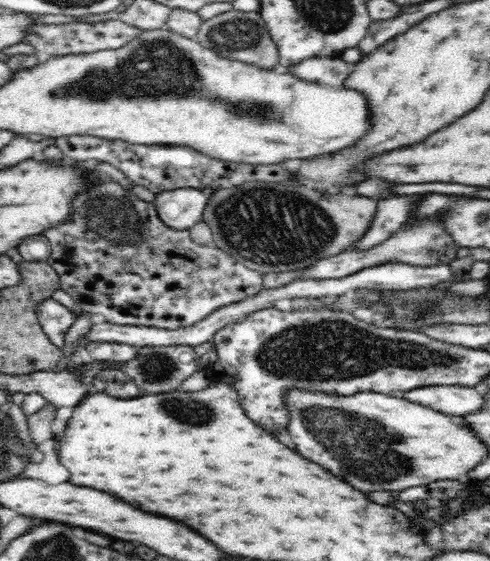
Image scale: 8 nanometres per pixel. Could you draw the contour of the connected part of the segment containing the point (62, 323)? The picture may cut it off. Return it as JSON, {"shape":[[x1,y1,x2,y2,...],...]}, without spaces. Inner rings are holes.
{"shape":[[52,297,39,301,35,312,37,312,41,329,47,338,57,348,63,348,65,333,69,329,69,325,73,323,75,314]]}

